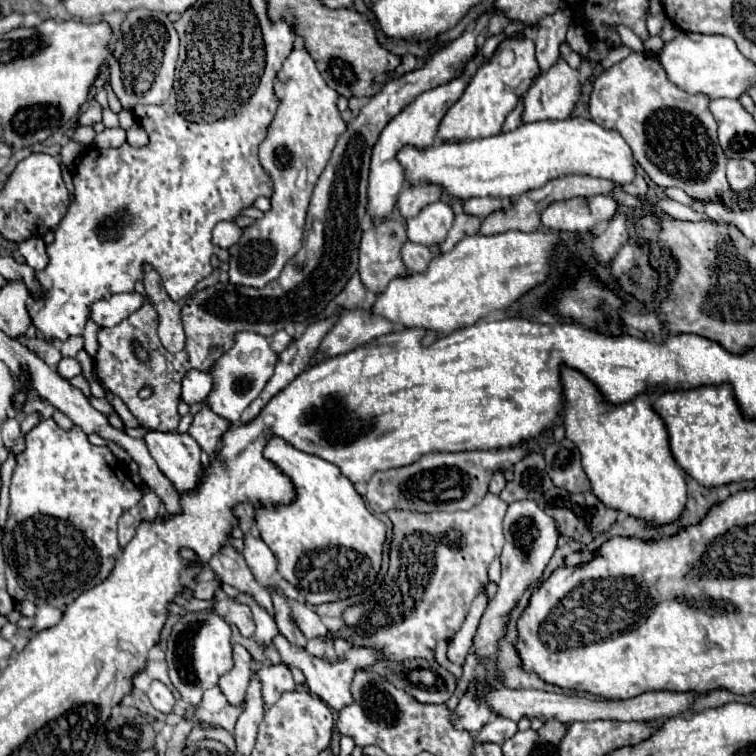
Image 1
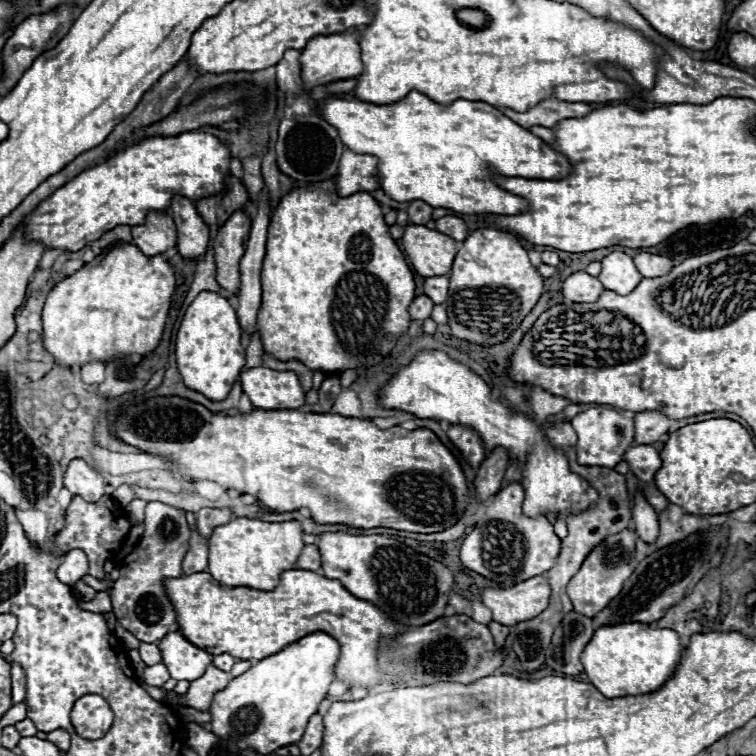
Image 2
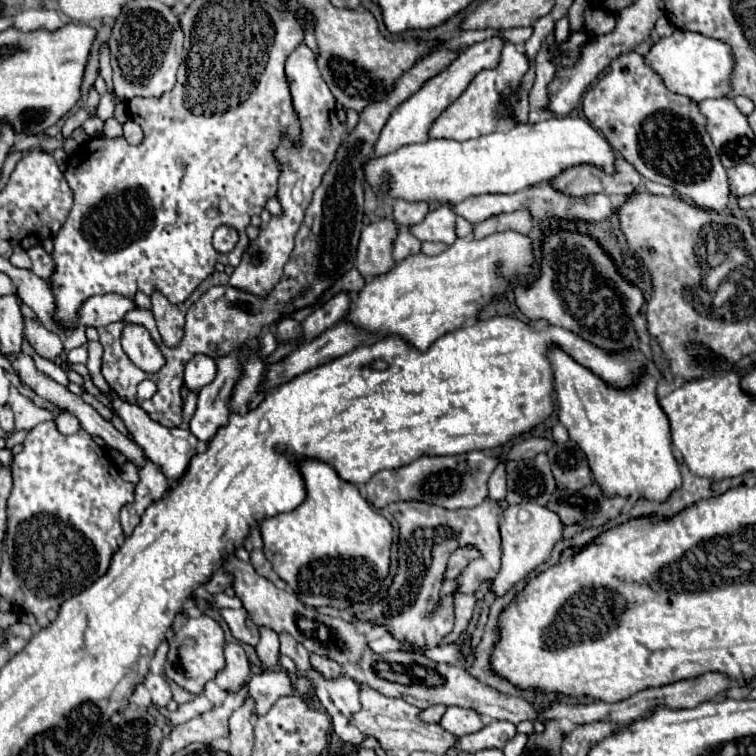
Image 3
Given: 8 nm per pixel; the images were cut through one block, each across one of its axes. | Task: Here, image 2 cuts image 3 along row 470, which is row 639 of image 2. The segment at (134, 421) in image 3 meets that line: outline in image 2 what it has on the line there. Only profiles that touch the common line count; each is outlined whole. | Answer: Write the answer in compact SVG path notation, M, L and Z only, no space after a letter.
M180 632L166 634L158 646L162 650L162 662L174 680L192 682L206 672L206 666L212 664L212 656L190 644Z

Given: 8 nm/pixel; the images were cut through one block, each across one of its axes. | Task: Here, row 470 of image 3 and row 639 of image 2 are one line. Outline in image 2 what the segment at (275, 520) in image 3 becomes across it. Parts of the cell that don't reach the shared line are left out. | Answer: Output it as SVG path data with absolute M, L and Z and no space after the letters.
M314 632L290 644L288 648L280 650L278 654L272 654L260 660L250 670L230 680L230 684L224 690L214 694L214 700L210 706L212 732L222 738L230 738L242 748L252 748L260 754L270 754L282 746L290 746L290 742L296 744L306 730L306 722L310 720L310 716L318 712L320 702L328 694L328 686L334 680L334 668L336 668L338 656L340 656L338 640L326 632Z

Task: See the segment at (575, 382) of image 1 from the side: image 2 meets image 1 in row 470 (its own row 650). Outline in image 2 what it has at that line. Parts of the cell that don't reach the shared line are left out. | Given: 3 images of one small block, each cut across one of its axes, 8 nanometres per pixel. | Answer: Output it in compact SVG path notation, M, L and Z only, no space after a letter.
M630 622L598 628L582 652L582 664L588 680L606 698L650 694L658 690L658 686L662 686L670 674L674 674L674 666L678 666L682 650L684 648L680 646L680 638L674 630Z

